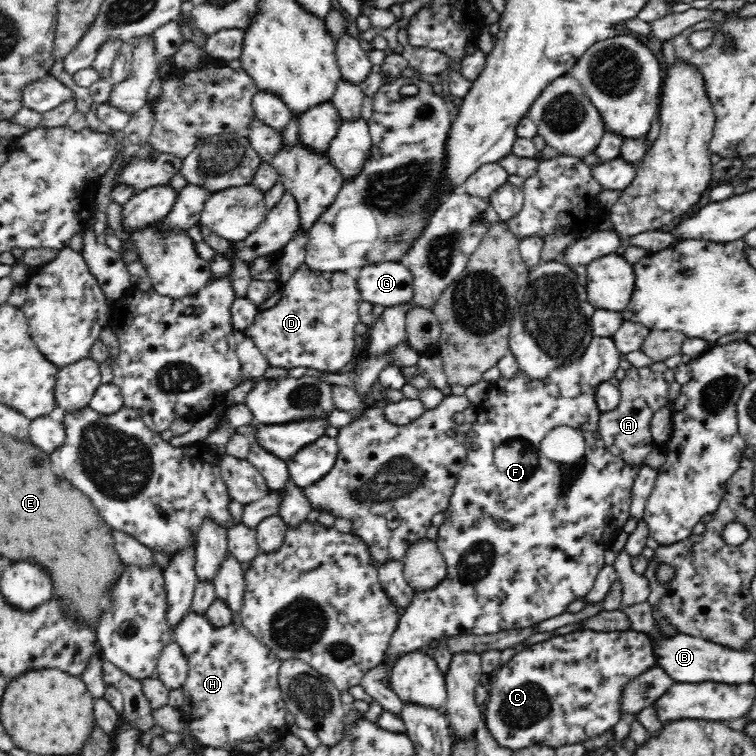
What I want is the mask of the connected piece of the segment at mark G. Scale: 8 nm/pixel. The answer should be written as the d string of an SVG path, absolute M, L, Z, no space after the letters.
M382 261L374 265L360 268L356 272L357 285L364 301L373 305L380 304L384 308L409 304L414 298L414 275L406 265L398 261Z

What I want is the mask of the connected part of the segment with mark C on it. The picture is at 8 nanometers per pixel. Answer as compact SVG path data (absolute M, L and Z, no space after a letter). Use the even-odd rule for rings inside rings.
M633 629L606 632L577 630L566 636L550 638L540 644L534 644L514 654L502 668L486 678L489 697L482 709L484 725L500 746L512 750L520 750L532 745L557 749L604 736L606 732L612 732L621 718L620 688L632 676L656 665L655 658L649 634Z

